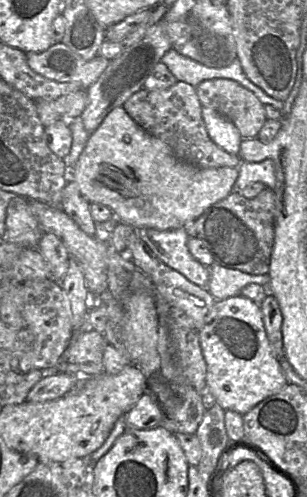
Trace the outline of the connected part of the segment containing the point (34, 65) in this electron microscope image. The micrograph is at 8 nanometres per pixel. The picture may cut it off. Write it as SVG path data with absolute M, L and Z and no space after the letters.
M60 42L43 52L26 53L26 56L28 66L41 76L57 82L76 82L84 89L93 85L110 63L99 55L85 60Z

